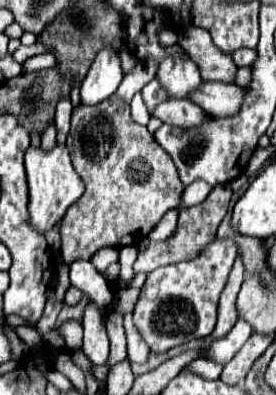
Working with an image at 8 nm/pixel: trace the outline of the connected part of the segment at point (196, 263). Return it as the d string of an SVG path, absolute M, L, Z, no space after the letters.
M213 240L195 260L161 266L149 272L149 290L141 290L141 296L133 310L133 324L151 352L167 352L189 340L209 336L217 322L219 296L227 284L233 260L237 256L237 244L229 240Z

